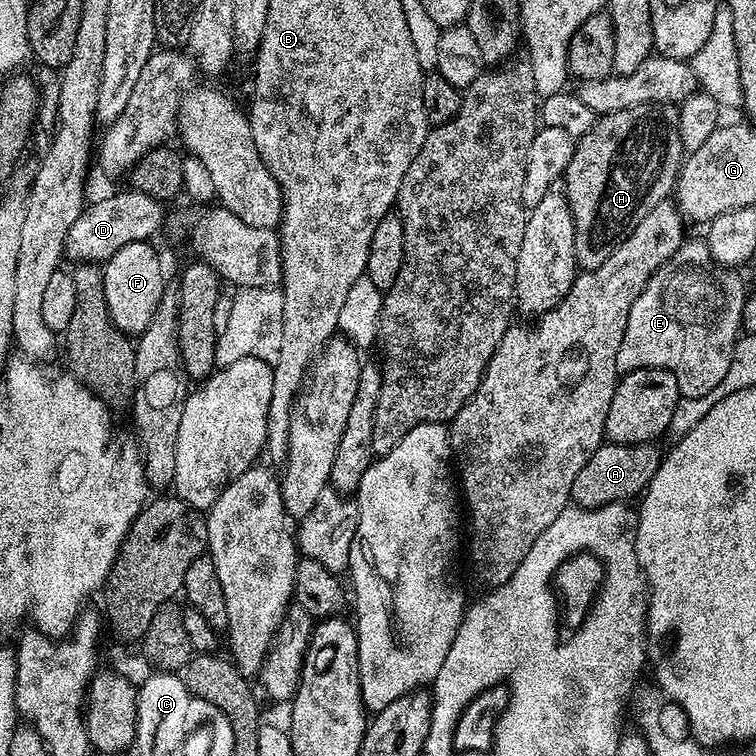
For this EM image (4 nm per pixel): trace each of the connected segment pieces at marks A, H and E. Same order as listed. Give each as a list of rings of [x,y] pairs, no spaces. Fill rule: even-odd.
[[[605,442],[601,444],[598,450],[594,450],[594,454],[590,454],[590,462],[586,462],[586,466],[582,466],[581,472],[578,473],[578,478],[574,478],[571,503],[578,508],[597,508],[607,504],[631,501],[633,499],[631,496],[637,495],[636,497],[639,497],[647,489],[648,483],[652,481],[660,465],[662,452],[661,449],[656,449],[656,446],[652,442],[647,444],[614,444]]]
[[[643,104],[626,110],[618,110],[609,116],[600,116],[587,132],[576,140],[576,149],[564,171],[562,183],[564,193],[568,195],[568,205],[574,218],[574,250],[577,265],[589,272],[622,242],[654,210],[654,206],[665,203],[673,195],[676,178],[680,175],[680,165],[686,159],[682,138],[678,130],[679,111],[670,104]]]
[[[685,239],[680,245],[679,252],[654,273],[642,294],[638,294],[634,306],[630,306],[626,330],[622,334],[622,346],[618,346],[617,373],[623,374],[643,368],[661,368],[674,374],[681,397],[712,396],[718,382],[726,378],[726,370],[730,370],[732,351],[742,335],[742,310],[746,287],[744,288],[744,280],[740,274],[735,268],[717,264],[703,239]]]

